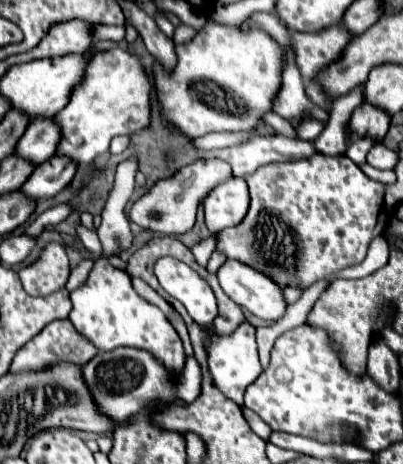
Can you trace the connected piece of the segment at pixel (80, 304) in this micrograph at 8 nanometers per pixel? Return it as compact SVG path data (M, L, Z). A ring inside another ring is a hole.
M98 259L90 271L88 281L70 293L72 311L70 321L74 329L90 341L98 351L112 351L116 347L136 347L148 351L158 363L162 363L170 375L178 375L186 365L186 353L182 341L162 311L148 301L142 301L132 289L130 277L112 267L106 259Z

